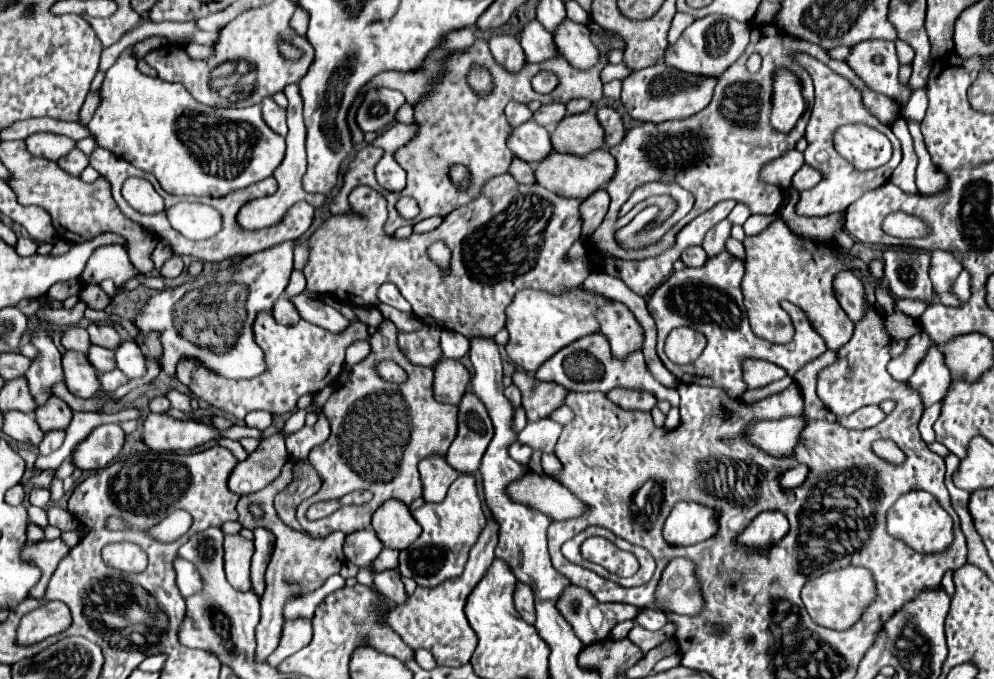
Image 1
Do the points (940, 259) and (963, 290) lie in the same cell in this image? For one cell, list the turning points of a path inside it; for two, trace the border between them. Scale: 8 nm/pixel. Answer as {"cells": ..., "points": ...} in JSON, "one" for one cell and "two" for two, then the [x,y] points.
{"cells":"two","points":[[964,269],[956,281],[954,281],[952,287],[954,295],[957,295],[958,299],[961,299],[964,303]]}

